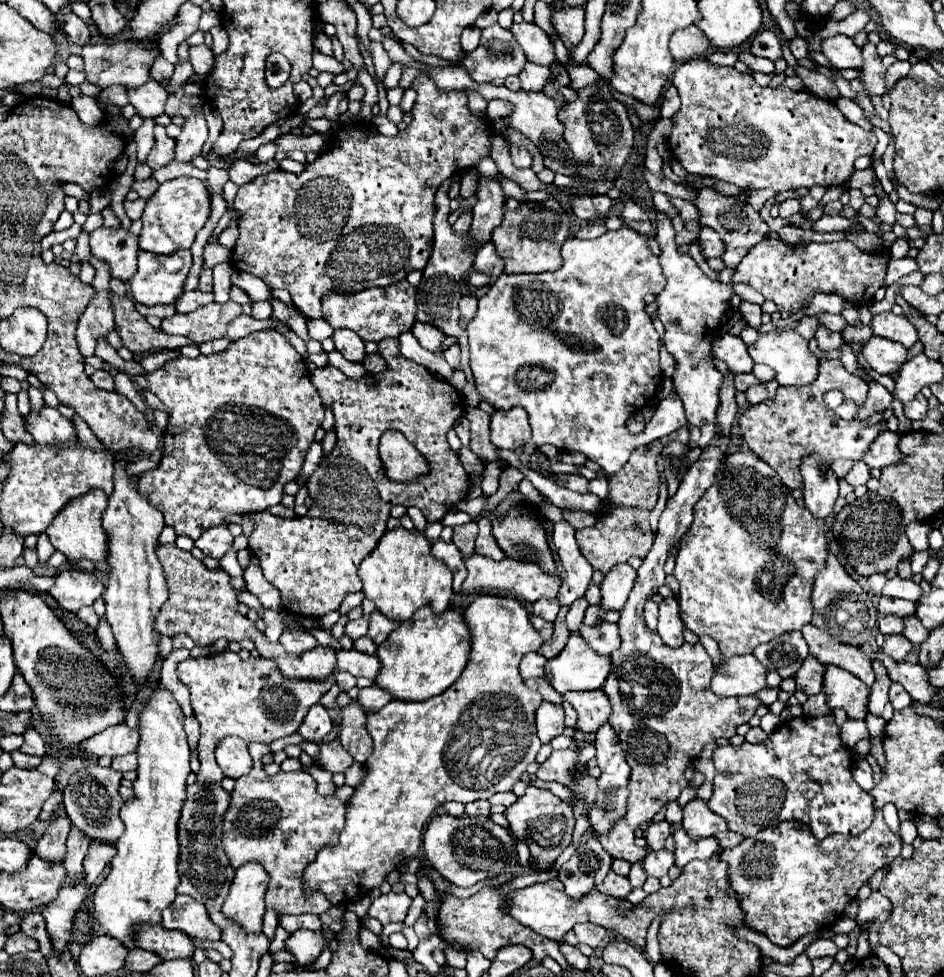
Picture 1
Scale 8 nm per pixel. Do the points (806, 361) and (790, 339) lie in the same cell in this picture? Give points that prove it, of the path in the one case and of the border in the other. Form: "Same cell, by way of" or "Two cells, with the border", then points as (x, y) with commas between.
Same cell, by way of (794, 351)

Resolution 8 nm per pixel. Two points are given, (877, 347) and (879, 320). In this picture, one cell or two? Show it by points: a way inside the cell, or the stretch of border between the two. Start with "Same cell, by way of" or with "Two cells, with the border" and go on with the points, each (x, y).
Two cells, with the border (873, 335), (879, 336), (880, 338), (885, 338), (888, 340), (893, 340), (902, 343), (906, 348), (909, 348)

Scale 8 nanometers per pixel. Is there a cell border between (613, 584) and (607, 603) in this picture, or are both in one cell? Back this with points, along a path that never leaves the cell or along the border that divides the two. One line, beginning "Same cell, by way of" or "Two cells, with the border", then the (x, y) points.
Same cell, by way of (610, 594)

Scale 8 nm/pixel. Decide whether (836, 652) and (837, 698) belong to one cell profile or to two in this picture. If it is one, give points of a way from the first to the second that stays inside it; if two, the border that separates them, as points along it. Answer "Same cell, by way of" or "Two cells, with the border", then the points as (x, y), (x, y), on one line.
Two cells, with the border (826, 665), (843, 668), (870, 687)

